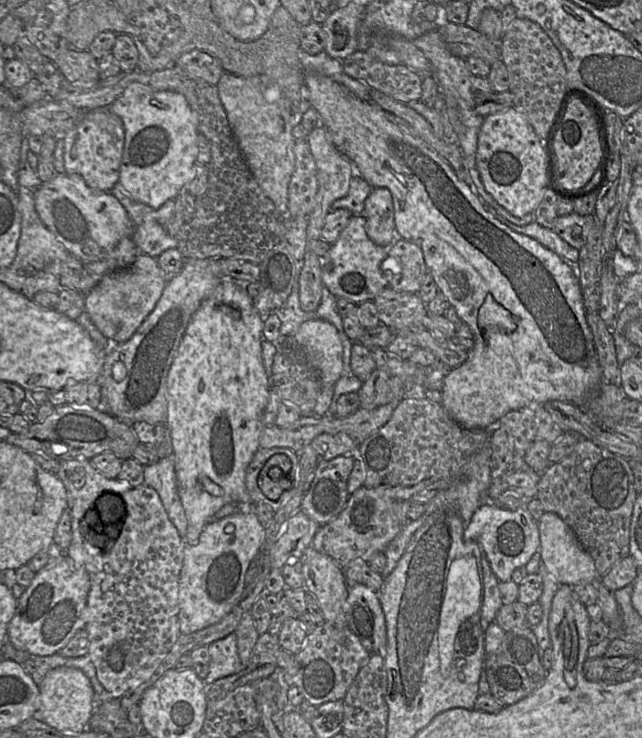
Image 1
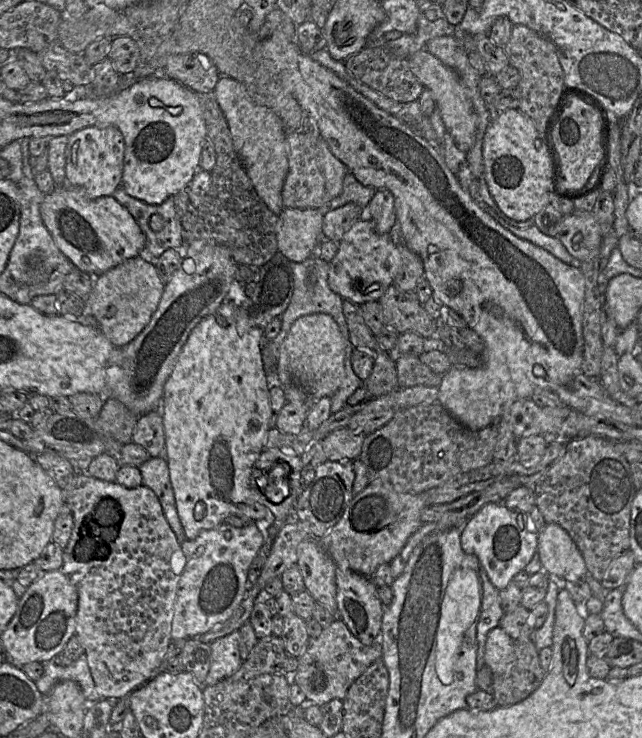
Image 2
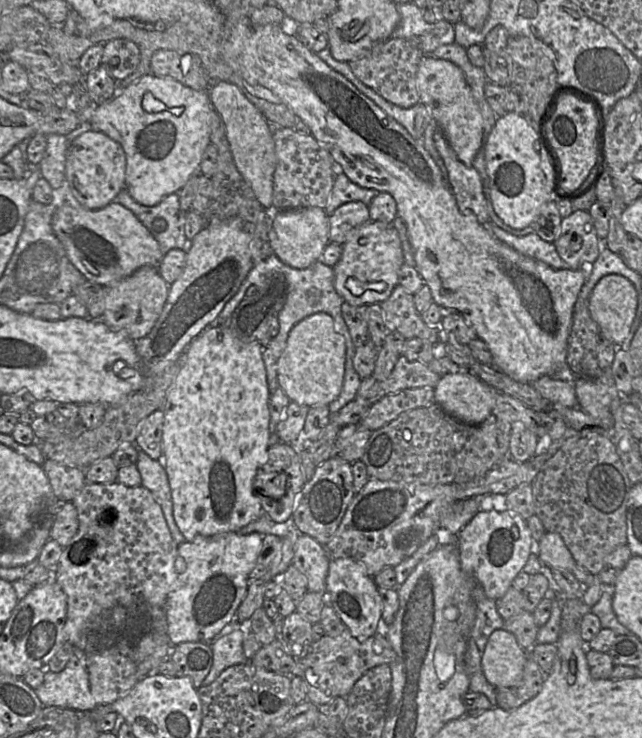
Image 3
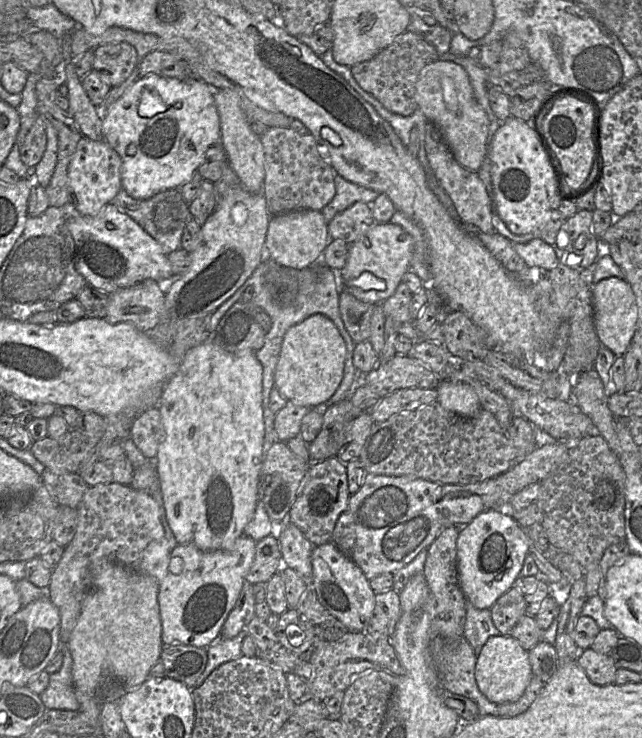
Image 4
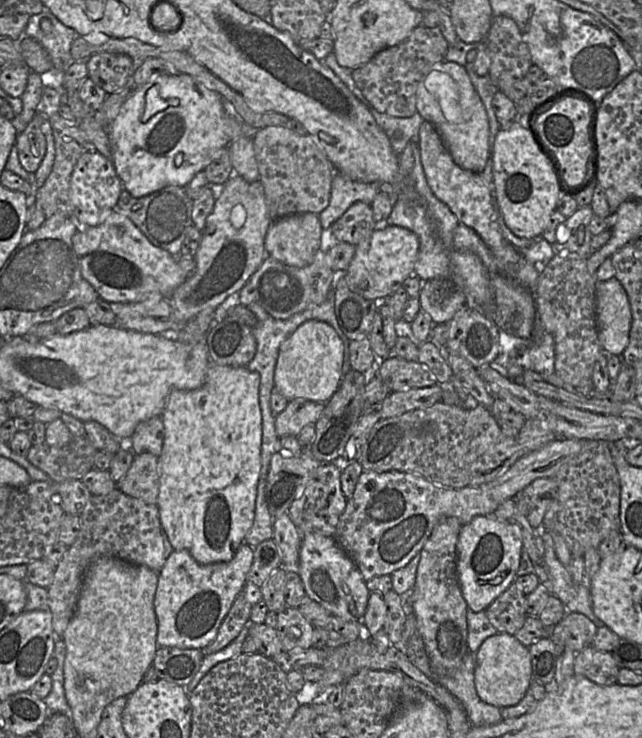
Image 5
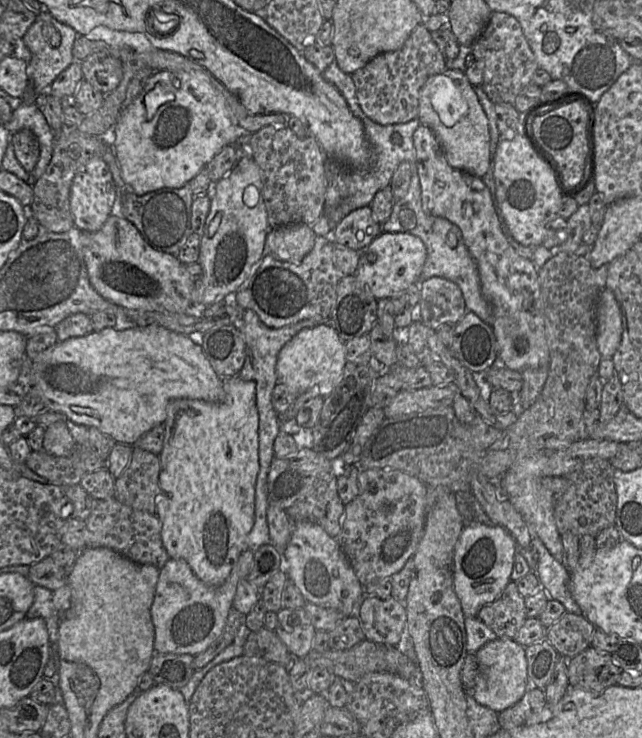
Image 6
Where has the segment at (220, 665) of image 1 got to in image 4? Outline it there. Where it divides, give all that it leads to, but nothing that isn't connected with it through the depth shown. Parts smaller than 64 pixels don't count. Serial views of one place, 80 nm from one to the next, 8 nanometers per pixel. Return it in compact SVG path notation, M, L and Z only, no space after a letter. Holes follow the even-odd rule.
M246 628L246 630L243 630L234 638L218 638L208 646L206 648L208 660L205 670L197 679L193 689L200 687L209 675L220 665L240 658L243 655L241 651L242 642L247 635L248 632Z

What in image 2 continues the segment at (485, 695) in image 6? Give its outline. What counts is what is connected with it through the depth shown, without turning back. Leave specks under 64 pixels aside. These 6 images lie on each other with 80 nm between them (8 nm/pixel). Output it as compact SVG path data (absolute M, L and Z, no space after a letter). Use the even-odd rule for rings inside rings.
M500 626L491 629L485 642L485 665L493 675L501 674L513 659L513 639Z

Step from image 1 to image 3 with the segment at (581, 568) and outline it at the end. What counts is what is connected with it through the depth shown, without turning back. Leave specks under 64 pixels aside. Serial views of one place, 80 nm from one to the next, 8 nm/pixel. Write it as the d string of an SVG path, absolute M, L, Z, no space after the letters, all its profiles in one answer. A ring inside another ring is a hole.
M546 531L540 541L535 543L535 549L542 565L550 569L564 569L572 572L577 565L558 533Z

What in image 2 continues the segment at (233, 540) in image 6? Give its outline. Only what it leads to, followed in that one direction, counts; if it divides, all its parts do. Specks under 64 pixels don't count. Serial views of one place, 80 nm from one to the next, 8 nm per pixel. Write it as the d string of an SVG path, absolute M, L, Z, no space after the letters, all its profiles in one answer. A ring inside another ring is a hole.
M224 300L217 311L204 318L190 333L174 369L167 379L162 397L161 415L165 433L165 452L168 463L170 482L173 488L177 513L184 528L185 537L194 540L205 530L210 530L225 521L229 516L235 515L241 518L249 518L257 521L266 518L270 510L256 500L252 493L249 480L255 461L264 450L266 435L270 429L269 419L271 415L269 388L262 360L262 346L265 344L264 332L254 326L246 315L244 308L239 308L229 300Z

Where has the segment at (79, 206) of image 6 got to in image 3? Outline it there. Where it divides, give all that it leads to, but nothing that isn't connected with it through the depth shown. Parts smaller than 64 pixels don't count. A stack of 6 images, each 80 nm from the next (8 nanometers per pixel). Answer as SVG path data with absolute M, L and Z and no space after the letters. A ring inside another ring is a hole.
M83 128L69 139L65 178L71 197L82 207L95 210L100 209L114 201L117 194L125 189L126 155L122 146L101 131Z

